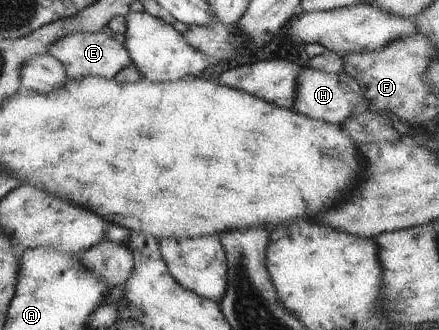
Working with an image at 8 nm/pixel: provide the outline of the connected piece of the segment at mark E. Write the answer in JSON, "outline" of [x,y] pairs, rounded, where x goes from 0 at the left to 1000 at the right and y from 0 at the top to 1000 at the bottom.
{"outline":[[[232,94],[157,100],[112,130],[105,158],[144,197],[157,239],[182,239],[191,230],[260,236],[271,215],[301,191],[285,136]]]}

